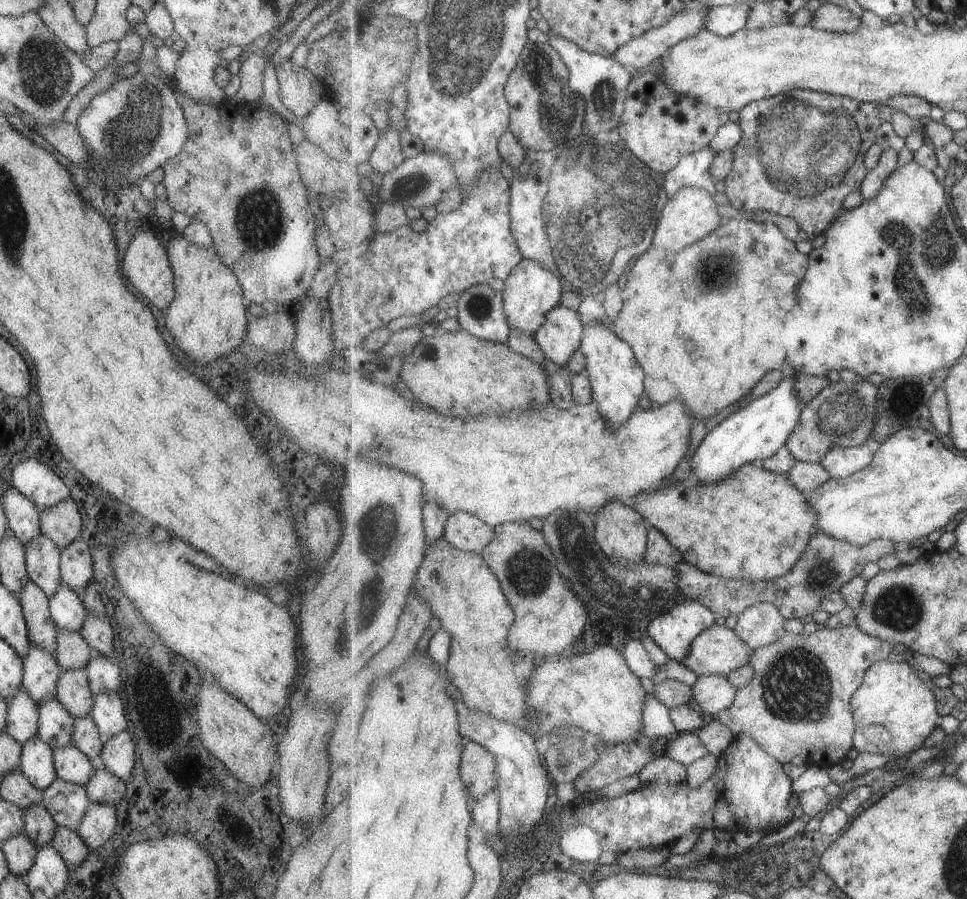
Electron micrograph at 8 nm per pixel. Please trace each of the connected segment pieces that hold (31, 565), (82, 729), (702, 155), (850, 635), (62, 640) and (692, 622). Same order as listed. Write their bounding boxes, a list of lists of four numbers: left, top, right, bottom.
[[24,535,61,599],[71,715,104,770],[664,146,719,198],[718,624,899,769],[54,628,92,669],[648,598,717,663]]

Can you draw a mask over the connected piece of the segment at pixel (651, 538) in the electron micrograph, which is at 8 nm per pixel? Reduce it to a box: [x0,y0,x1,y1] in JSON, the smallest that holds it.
[646,526,684,567]

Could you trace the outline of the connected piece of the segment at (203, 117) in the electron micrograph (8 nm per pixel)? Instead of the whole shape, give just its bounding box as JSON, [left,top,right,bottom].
[162,94,319,307]

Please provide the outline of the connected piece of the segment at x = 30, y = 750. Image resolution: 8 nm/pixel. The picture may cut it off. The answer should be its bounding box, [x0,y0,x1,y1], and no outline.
[18,735,55,789]

